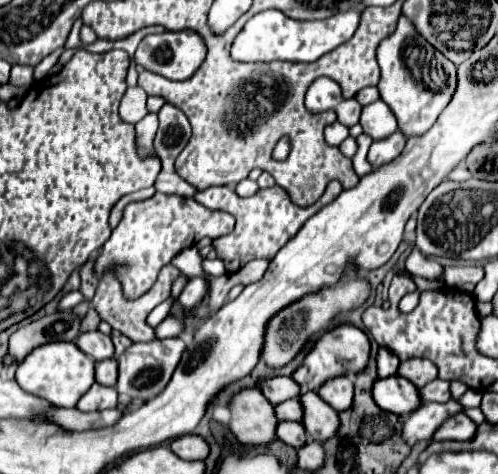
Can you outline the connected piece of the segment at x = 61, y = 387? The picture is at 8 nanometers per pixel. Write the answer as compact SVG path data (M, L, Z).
M50 342L34 348L16 370L16 382L30 394L62 408L74 408L86 388L94 382L94 360L90 360L74 342Z

